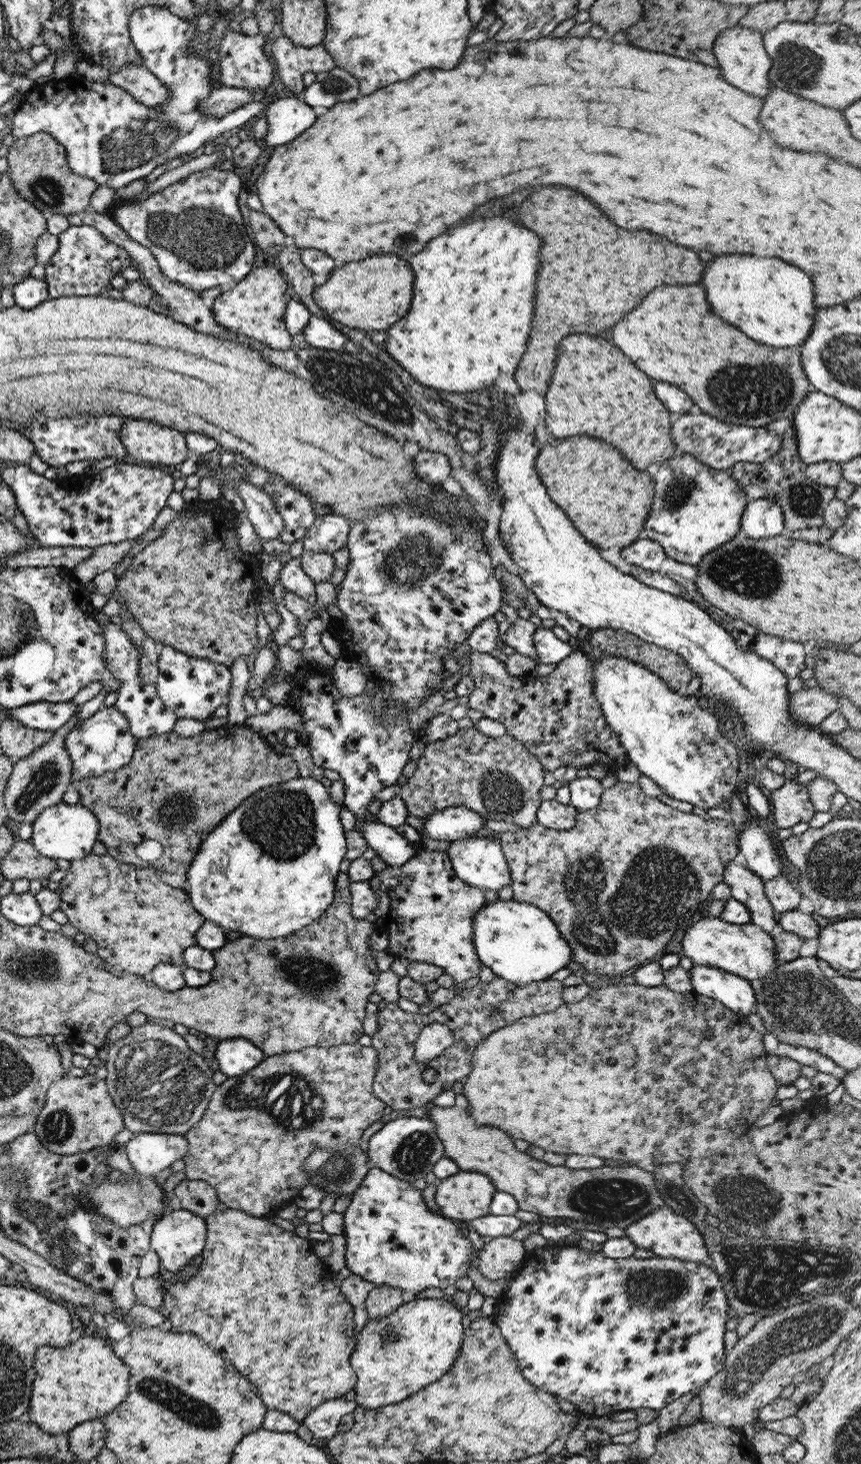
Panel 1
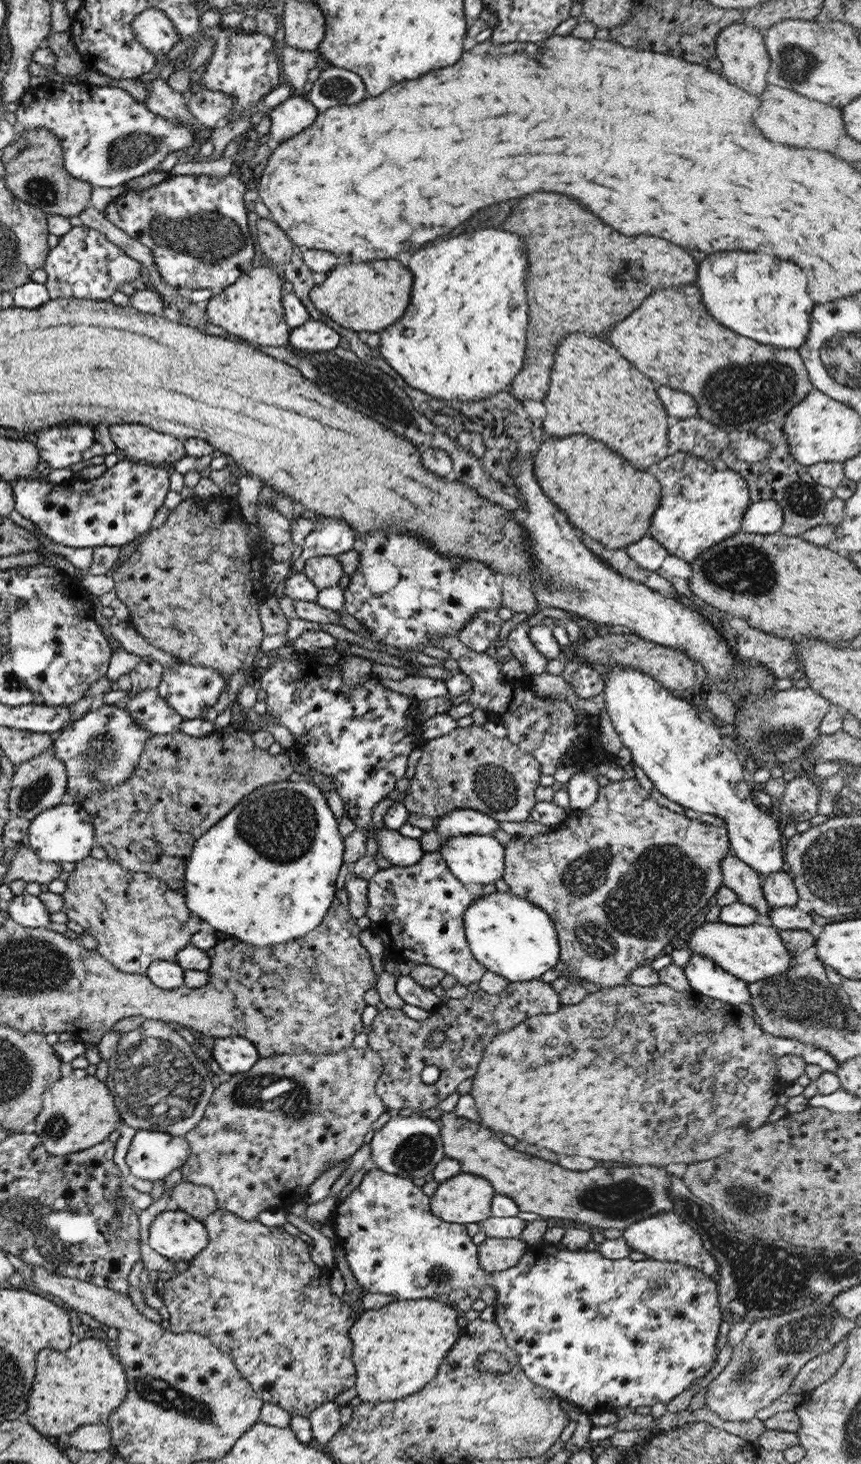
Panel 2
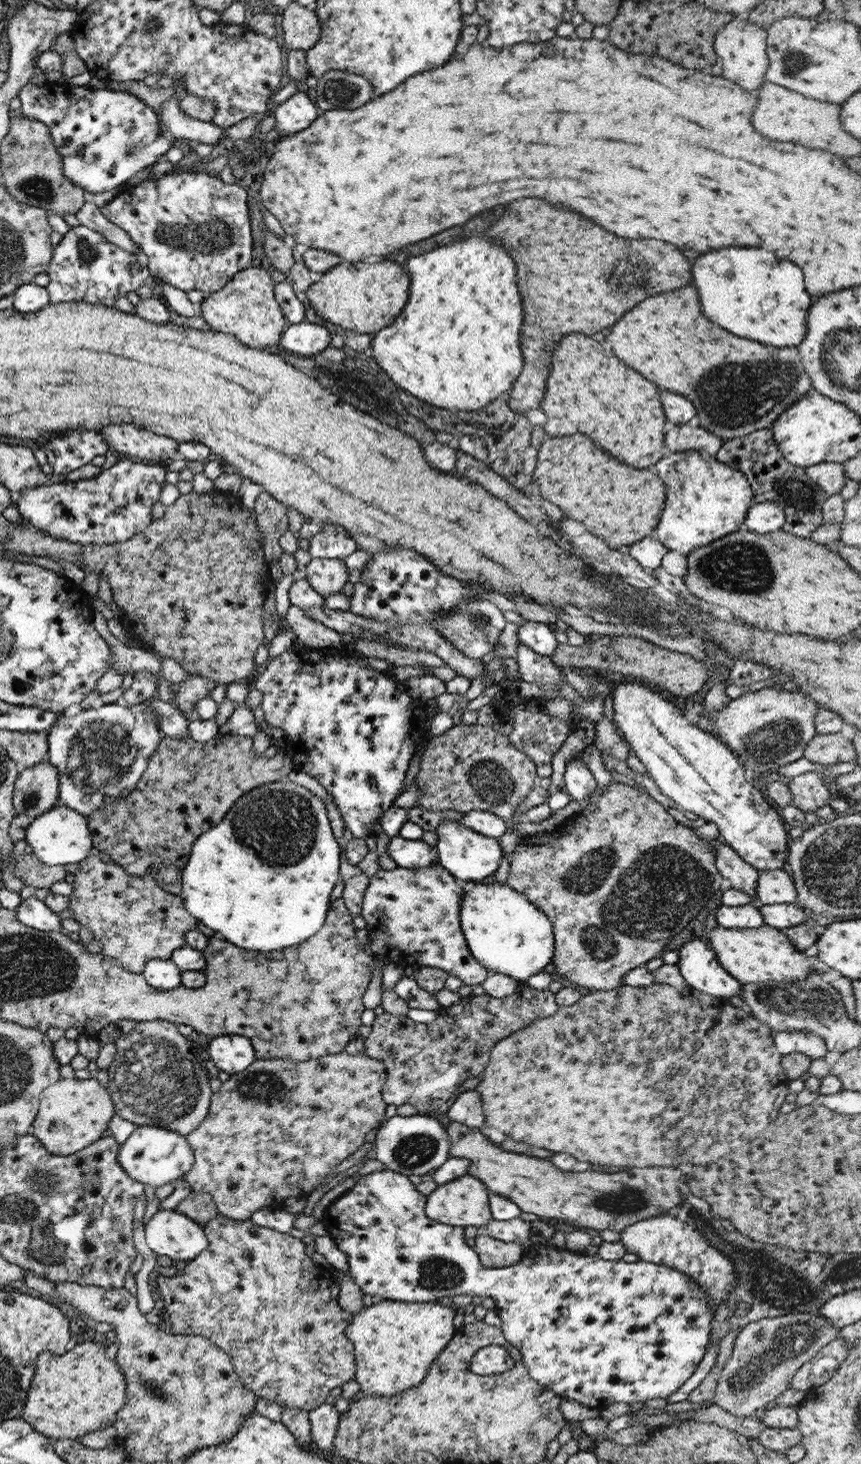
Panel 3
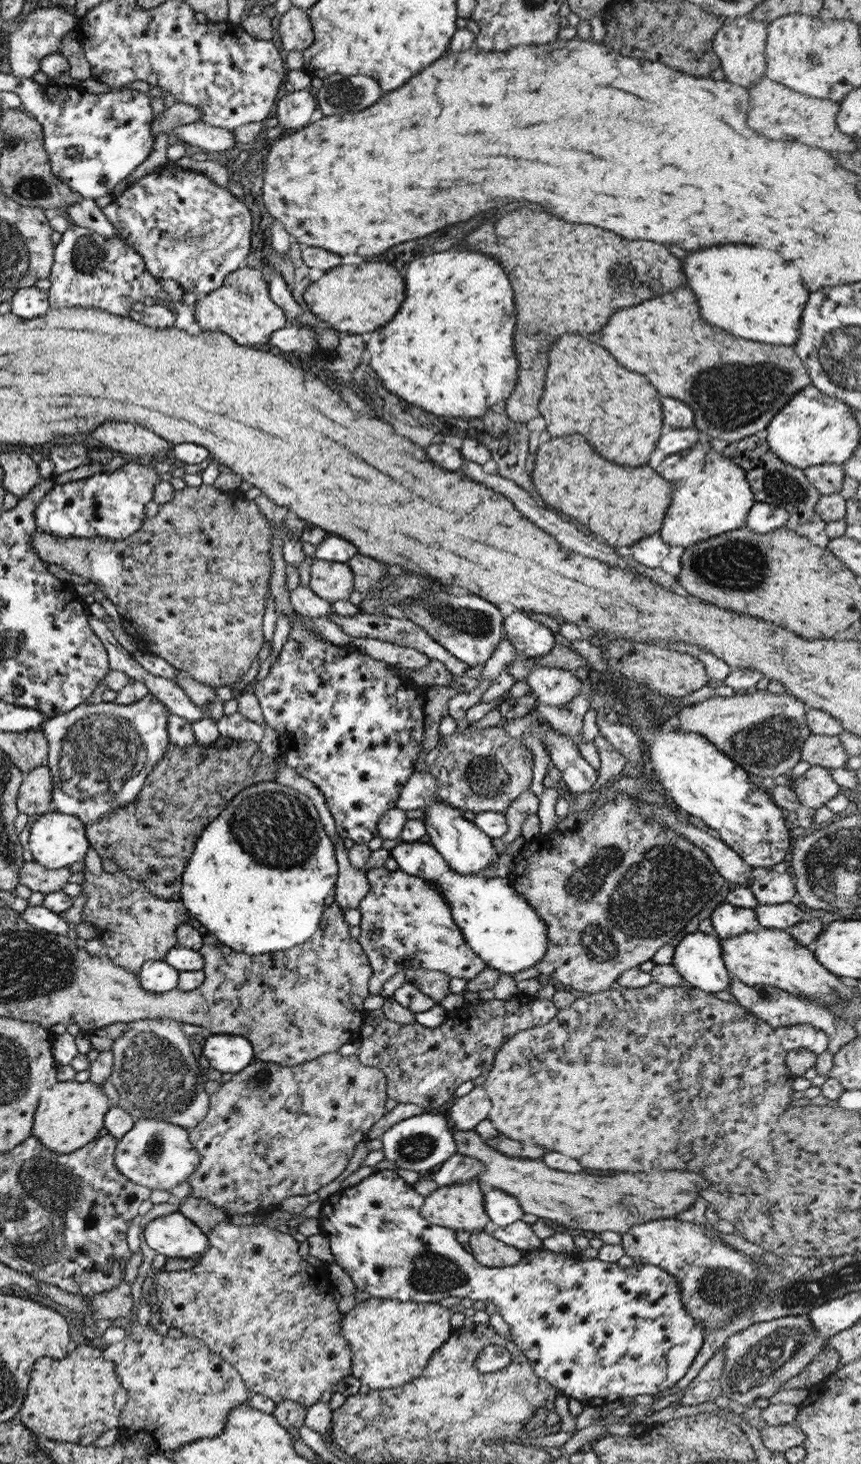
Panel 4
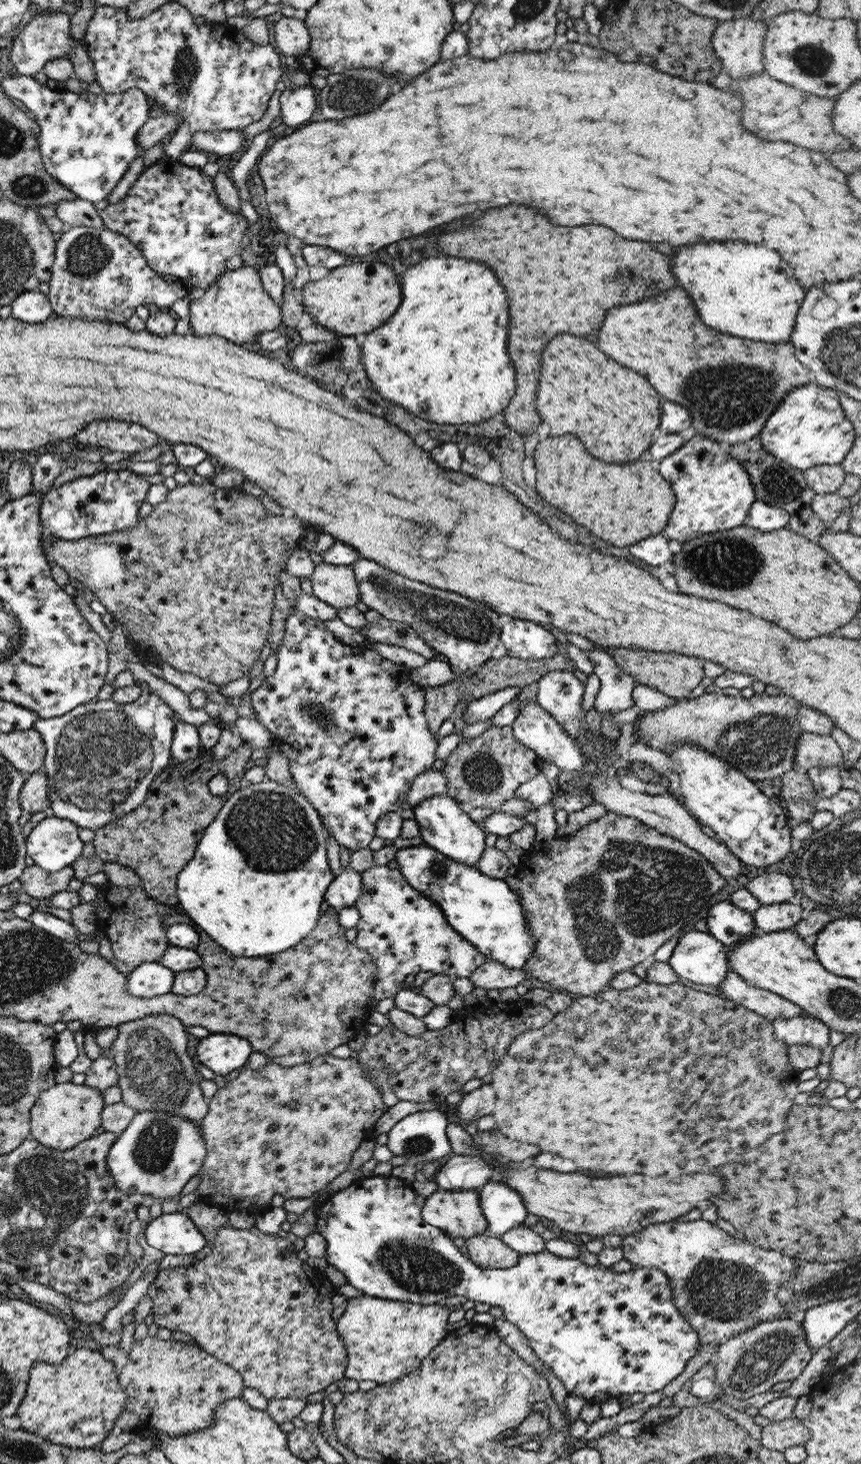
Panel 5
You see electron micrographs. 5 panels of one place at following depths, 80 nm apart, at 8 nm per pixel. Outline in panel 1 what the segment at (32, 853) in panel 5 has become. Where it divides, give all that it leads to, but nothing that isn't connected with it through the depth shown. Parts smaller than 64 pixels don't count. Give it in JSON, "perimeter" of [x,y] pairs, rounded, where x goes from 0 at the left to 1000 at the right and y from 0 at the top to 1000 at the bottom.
{"perimeter":[[[71,547],[52,552],[39,559],[36,564],[36,577],[48,584],[59,587],[84,588],[95,587],[106,583],[106,578],[113,575],[115,563],[110,557],[91,548],[78,549]]]}

